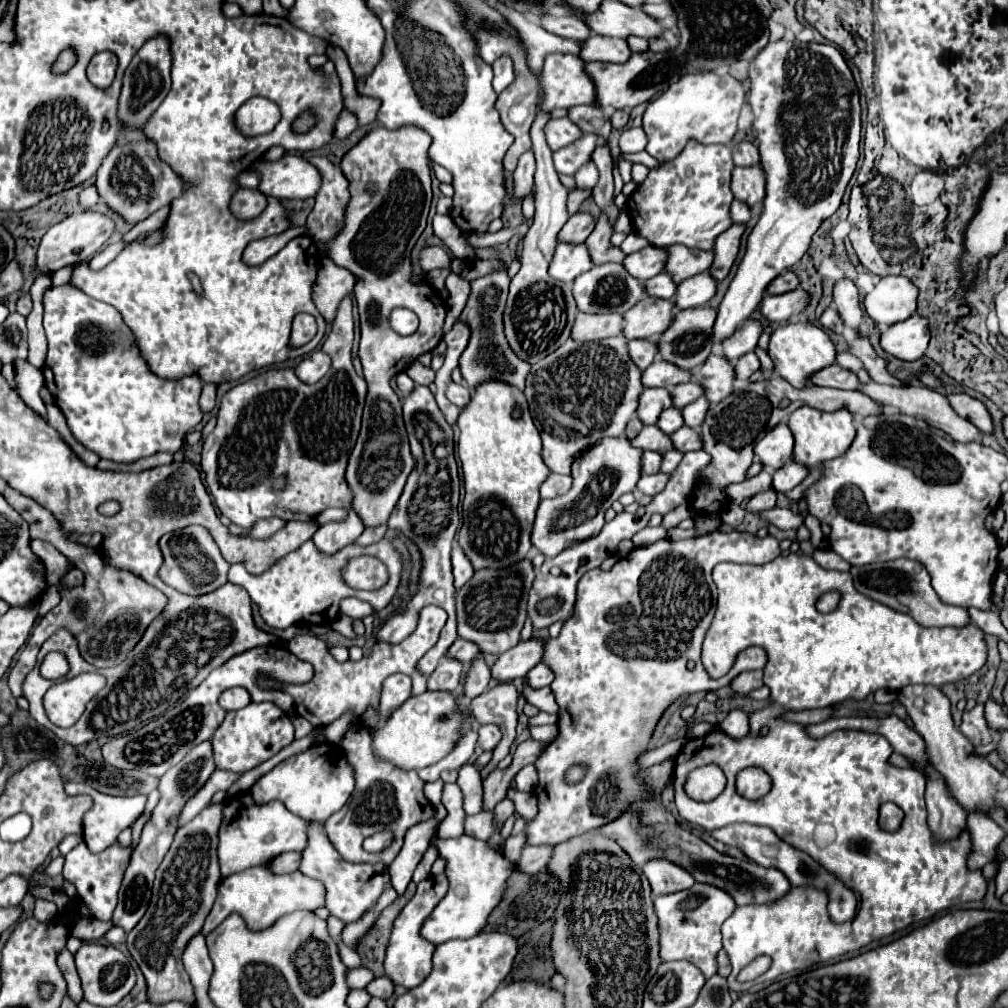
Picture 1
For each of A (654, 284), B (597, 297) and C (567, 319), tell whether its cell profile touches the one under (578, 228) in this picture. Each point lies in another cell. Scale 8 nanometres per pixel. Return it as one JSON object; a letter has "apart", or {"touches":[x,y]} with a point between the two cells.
{"A":"apart","B":"apart","C":{"touches":[561,228]}}

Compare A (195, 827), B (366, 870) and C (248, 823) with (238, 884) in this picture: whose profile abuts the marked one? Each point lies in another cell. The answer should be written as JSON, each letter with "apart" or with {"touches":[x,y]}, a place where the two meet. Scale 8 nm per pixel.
{"A":{"touches":[212,904]},"B":{"touches":[317,880]},"C":{"touches":[245,869]}}

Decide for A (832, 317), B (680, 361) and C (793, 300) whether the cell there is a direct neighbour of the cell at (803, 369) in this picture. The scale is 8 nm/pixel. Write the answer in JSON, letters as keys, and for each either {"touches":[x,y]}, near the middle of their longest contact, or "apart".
{"A":{"touches":[821,327]},"B":"apart","C":{"touches":[785,321]}}

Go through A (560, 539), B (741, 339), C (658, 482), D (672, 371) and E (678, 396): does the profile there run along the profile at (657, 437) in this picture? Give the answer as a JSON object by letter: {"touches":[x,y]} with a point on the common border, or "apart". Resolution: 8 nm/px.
{"A":{"touches":[636,446]},"B":"apart","C":"apart","D":"apart","E":"apart"}

